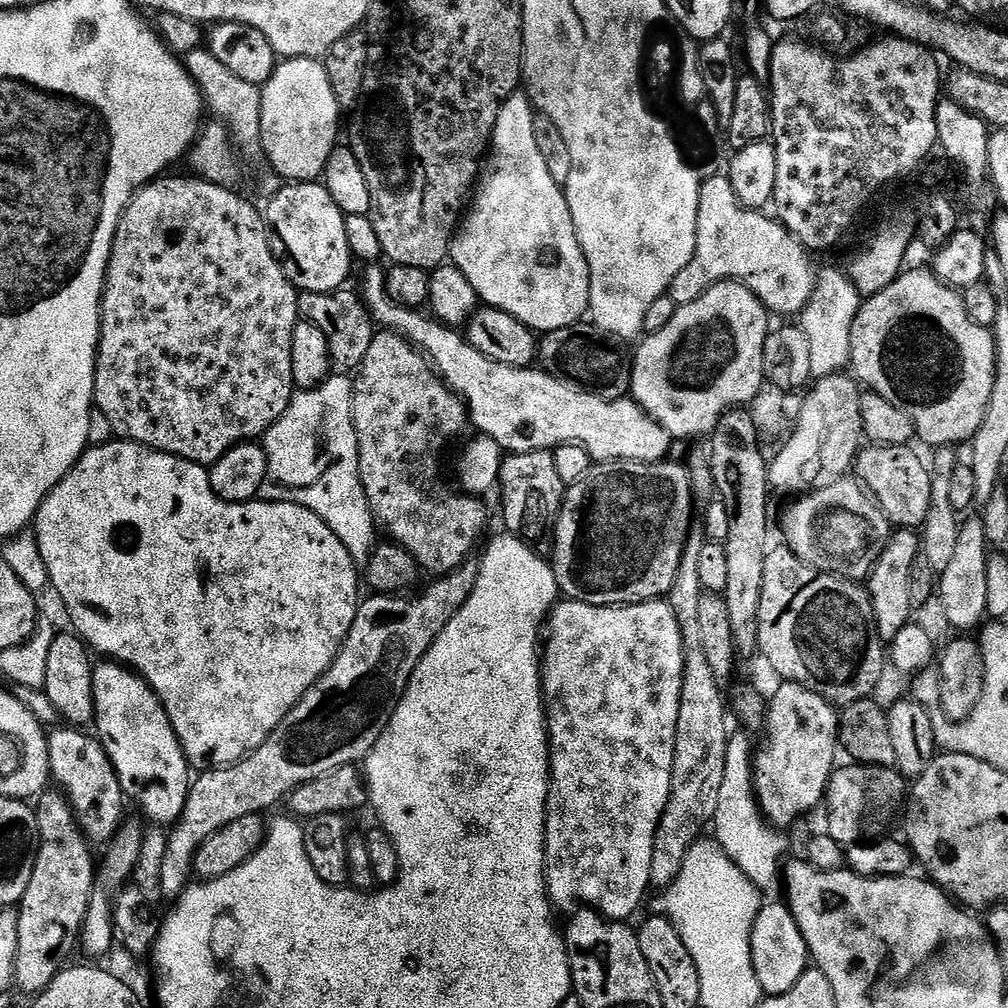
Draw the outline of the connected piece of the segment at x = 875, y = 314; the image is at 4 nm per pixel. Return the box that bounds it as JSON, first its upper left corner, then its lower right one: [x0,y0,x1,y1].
[850,268,996,447]

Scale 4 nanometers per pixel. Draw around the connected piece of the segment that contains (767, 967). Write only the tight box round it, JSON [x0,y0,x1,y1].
[752,903,810,996]

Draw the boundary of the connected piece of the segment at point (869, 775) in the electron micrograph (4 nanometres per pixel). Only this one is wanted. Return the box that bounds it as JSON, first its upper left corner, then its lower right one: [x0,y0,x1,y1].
[824,762,908,846]

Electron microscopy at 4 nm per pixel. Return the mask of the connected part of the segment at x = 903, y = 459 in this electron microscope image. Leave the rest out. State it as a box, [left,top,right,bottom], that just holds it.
[854,443,931,530]

